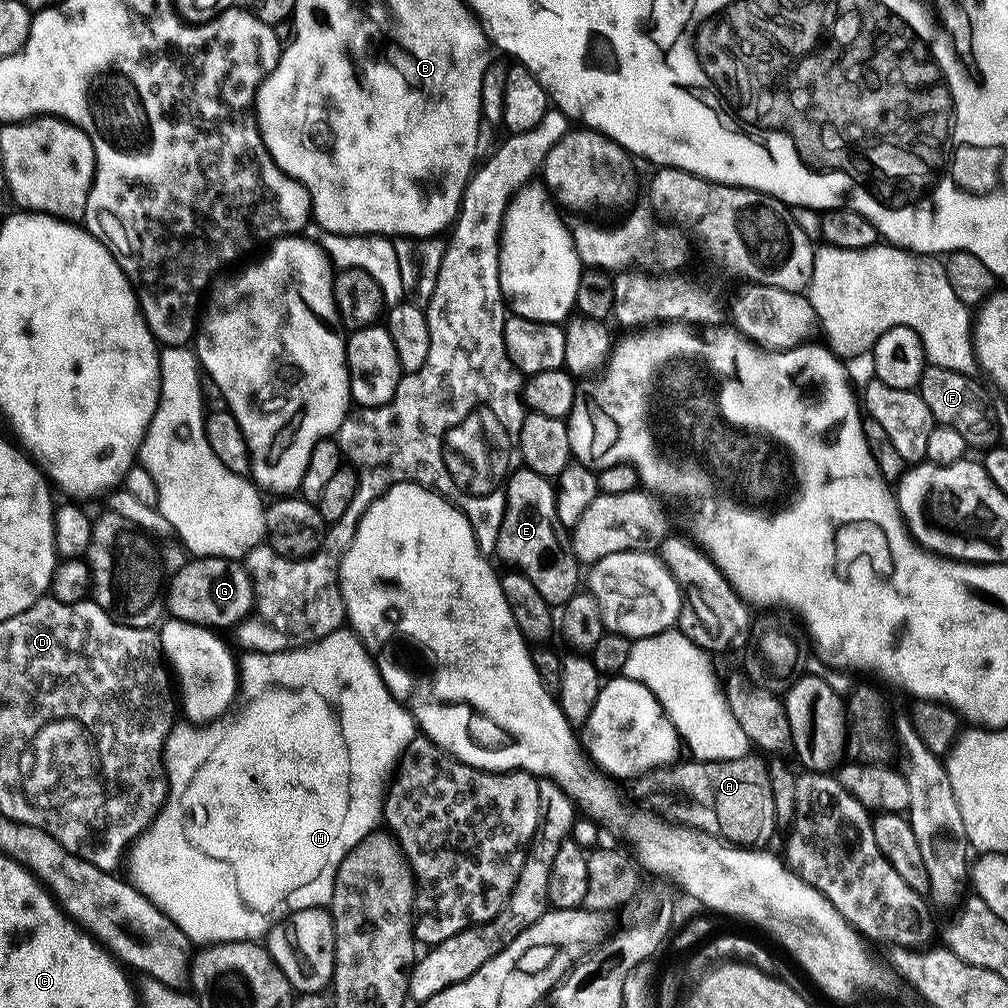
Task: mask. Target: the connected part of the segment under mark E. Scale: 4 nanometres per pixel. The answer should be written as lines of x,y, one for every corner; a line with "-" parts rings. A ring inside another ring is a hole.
520,466
508,477
503,494
504,517
498,530
495,555
500,555
509,569
526,574
526,578
534,582
534,590
538,590
548,604
563,606
581,587
582,568
571,551
566,550
565,545
563,548
556,537
556,490
553,481

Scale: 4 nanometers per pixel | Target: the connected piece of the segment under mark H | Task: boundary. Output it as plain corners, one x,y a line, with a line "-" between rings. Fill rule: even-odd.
341,630
326,634
320,640
313,640
307,646
293,646
287,652
249,652
245,651
238,660
238,700
231,710
224,712
216,719
210,719
207,722
181,722
173,723
172,728
168,731
168,737
164,743
164,770
168,773
168,797
164,799
164,805
160,807
160,811
149,821
147,828
132,841
126,853
126,868
128,864
127,879
145,896
151,904
158,910
162,910
162,914
166,914
173,922
175,922
185,934
188,935
189,941
200,943
200,946
211,946
213,944
228,944
232,940
250,940
259,941
265,937
281,920
285,919
289,914
302,910
303,908
316,908
324,906
331,901
332,891
334,890
334,882
338,874
338,866
342,862
344,855
350,850
354,850
354,846
358,846
358,842
362,842
362,838
366,838
372,832
377,831
378,825
381,823
384,815
384,798
386,789
396,771
396,765
400,763
400,756
406,750
406,746
410,746
410,742
415,740
418,735
416,721
412,718
412,713
404,707
401,701
392,695
388,685
384,683
383,675
376,666
375,659
371,652
365,648
364,643
359,636
351,630

